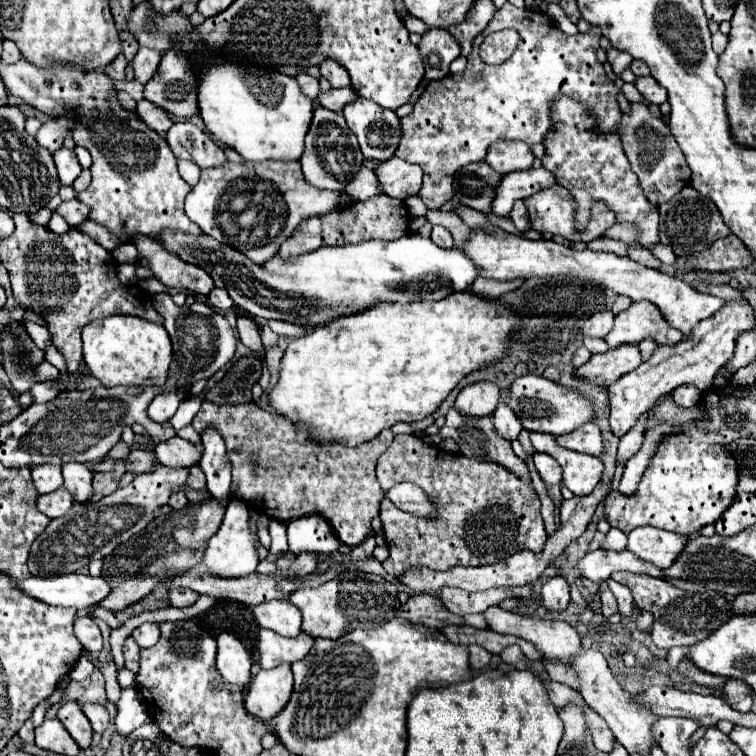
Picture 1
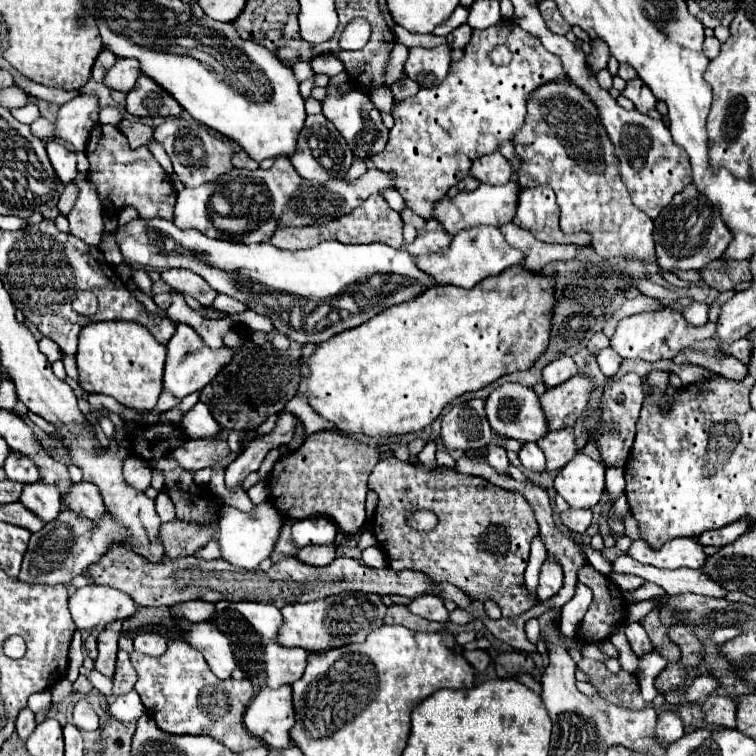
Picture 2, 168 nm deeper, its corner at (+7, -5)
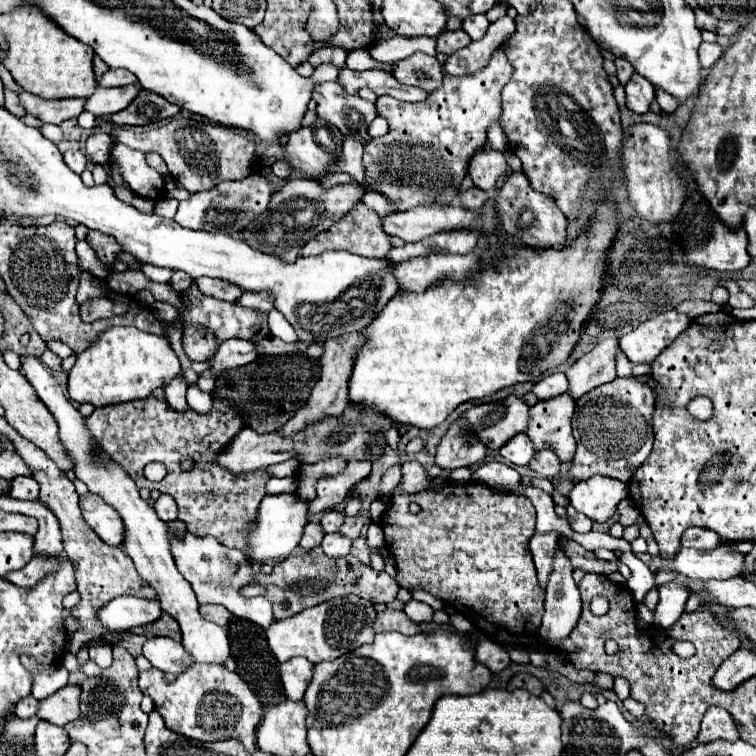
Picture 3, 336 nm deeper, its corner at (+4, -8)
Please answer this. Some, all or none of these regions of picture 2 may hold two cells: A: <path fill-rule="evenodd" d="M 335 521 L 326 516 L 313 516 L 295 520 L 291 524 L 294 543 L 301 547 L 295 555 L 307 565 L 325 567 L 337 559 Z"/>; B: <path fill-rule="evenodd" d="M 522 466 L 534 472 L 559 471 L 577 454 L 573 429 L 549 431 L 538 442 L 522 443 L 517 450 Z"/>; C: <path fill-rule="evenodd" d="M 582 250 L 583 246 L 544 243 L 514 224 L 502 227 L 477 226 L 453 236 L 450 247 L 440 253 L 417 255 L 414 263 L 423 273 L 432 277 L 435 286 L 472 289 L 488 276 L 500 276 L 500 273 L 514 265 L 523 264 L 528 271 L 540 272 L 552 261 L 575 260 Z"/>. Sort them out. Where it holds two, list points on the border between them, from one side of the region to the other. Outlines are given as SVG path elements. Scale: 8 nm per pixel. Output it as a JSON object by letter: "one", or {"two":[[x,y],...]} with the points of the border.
{"A":{"two":[[334,544],[307,544],[301,547]]},"B":{"two":[[537,442],[537,446],[544,455],[545,469]]},"C":{"two":[[499,227],[505,240],[523,255],[523,263]]}}

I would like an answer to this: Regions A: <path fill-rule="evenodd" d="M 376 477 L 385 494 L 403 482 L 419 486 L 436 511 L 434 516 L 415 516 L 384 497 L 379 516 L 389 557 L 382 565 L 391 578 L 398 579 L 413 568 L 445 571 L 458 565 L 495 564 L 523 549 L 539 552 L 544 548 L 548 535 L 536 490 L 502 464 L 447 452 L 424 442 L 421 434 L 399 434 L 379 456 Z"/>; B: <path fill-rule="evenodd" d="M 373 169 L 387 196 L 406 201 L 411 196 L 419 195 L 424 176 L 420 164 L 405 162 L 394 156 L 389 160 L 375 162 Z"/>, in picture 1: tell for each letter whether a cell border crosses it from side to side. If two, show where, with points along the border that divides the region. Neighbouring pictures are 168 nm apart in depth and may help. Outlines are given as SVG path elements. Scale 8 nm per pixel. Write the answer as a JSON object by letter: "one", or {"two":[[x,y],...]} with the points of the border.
{"A":"one","B":"one"}

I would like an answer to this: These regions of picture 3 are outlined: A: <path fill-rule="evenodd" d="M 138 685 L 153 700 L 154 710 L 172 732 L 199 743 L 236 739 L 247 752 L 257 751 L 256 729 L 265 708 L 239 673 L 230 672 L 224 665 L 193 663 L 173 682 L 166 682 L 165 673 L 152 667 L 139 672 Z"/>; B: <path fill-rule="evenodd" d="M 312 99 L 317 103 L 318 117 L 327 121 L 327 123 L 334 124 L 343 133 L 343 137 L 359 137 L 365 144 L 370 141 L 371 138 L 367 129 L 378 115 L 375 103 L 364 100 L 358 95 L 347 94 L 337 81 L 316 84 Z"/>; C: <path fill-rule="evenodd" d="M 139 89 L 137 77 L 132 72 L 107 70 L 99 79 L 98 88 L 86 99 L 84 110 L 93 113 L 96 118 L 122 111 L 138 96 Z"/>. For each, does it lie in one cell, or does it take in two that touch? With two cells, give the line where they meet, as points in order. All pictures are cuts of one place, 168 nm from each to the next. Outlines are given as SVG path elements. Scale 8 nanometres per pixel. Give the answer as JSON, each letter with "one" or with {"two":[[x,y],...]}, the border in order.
{"A":"one","B":"one","C":{"two":[[137,85],[132,84],[122,87],[98,86]]}}

